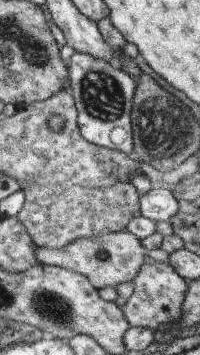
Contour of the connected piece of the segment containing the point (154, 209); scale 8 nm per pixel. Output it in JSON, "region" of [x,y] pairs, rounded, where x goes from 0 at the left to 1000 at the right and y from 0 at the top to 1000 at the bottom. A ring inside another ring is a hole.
{"region":[[[750,532],[725,546],[690,549],[705,608],[755,617],[840,623],[875,594],[890,575],[855,538],[830,532]]]}

